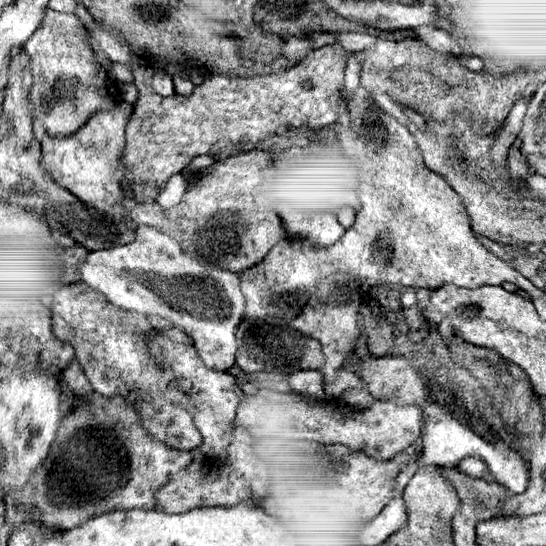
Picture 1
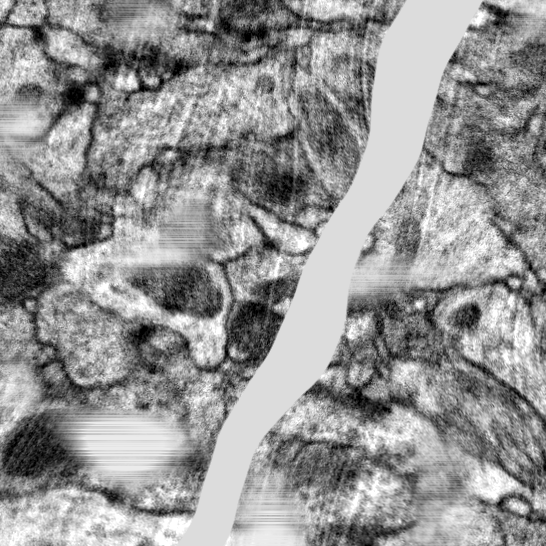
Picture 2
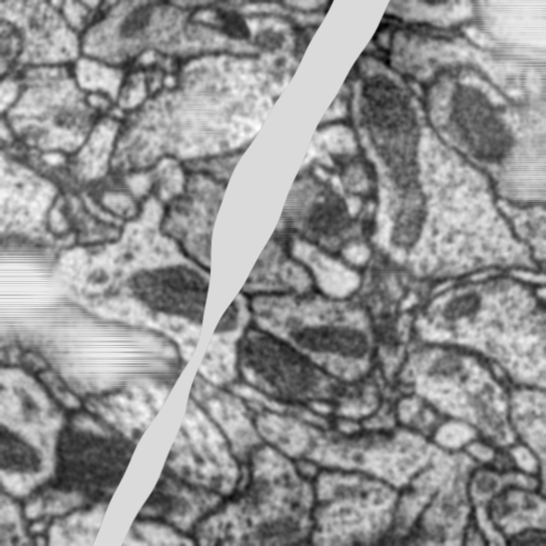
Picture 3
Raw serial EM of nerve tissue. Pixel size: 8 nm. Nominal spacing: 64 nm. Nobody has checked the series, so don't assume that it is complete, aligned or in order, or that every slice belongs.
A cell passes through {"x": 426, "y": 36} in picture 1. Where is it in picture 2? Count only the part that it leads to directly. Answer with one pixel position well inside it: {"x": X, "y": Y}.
{"x": 459, "y": 72}

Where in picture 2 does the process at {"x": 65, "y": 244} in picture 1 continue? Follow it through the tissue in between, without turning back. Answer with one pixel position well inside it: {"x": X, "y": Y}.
{"x": 39, "y": 231}

